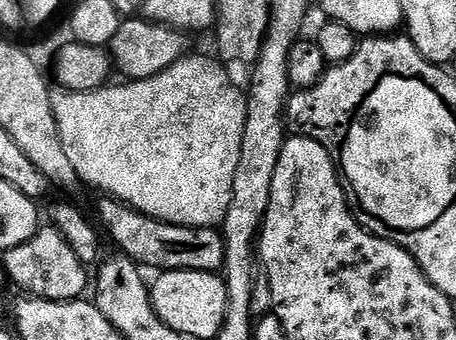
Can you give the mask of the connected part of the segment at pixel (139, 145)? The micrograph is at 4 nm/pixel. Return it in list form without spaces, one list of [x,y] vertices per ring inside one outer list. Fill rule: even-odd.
[[[187,54],[176,61],[168,70],[156,74],[147,80],[131,80],[121,82],[113,88],[107,86],[94,92],[55,91],[51,95],[52,110],[56,114],[56,126],[60,130],[60,142],[64,146],[64,154],[68,154],[68,162],[76,170],[78,179],[83,185],[99,188],[107,197],[119,200],[136,211],[151,216],[153,220],[163,220],[165,224],[179,224],[193,228],[212,228],[221,225],[228,214],[228,202],[232,202],[232,178],[236,178],[236,165],[240,163],[240,146],[244,138],[244,122],[246,121],[247,97],[234,85],[234,80],[221,68],[217,59],[209,60],[206,56]]]

